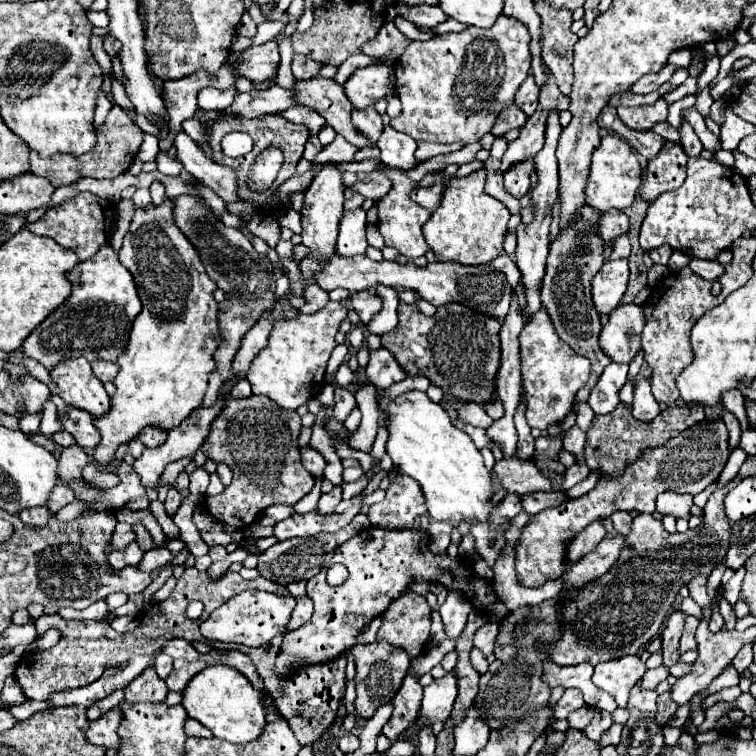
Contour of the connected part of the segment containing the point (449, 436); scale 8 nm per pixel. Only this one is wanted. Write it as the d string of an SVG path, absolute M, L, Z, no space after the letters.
M406 392L398 396L388 410L388 444L386 452L390 454L394 468L402 474L414 478L422 488L428 500L428 514L434 520L446 520L452 524L472 522L470 534L476 540L476 552L482 560L494 568L498 556L506 548L506 532L512 526L512 520L506 520L500 526L492 526L492 510L500 506L494 502L494 480L492 472L484 466L480 450L474 446L470 436L450 422L446 410L440 404L434 404L424 392Z

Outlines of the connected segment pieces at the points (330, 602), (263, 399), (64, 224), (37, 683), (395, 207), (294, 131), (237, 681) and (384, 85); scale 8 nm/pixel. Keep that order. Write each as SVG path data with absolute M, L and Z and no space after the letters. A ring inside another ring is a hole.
M368 528L360 536L344 542L332 558L334 562L342 562L350 576L340 586L328 586L324 572L316 574L308 580L308 598L314 602L314 614L310 622L302 624L298 630L288 632L282 642L282 650L278 656L276 672L290 674L296 666L328 662L356 644L356 636L364 624L368 624L374 616L384 612L388 604L408 590L408 584L414 578L426 578L430 582L440 582L448 590L462 590L474 608L482 614L490 612L488 606L496 602L496 594L488 580L472 578L470 570L456 560L450 560L446 554L432 554L428 548L428 532L420 530L382 530Z
M250 396L244 400L228 400L228 408L224 408L224 412L220 412L220 416L216 416L216 420L212 422L210 434L208 434L202 450L206 452L208 458L212 458L216 462L226 462L234 472L234 480L222 494L204 496L202 506L218 522L234 526L234 528L246 528L268 506L296 504L300 498L304 498L314 488L316 480L310 472L304 470L304 466L300 462L300 444L298 444L300 430L302 430L302 424L300 424L298 412L296 410L284 412L284 408L280 408L268 396Z
M80 192L74 198L46 210L46 214L36 220L34 224L28 224L28 228L38 236L54 238L60 246L72 248L80 260L92 258L102 246L110 240L110 226L114 218L114 206L108 200L102 200L90 192Z
M188 568L176 582L176 588L172 590L170 598L164 602L156 602L154 606L148 606L140 616L140 626L132 632L118 634L110 628L108 622L98 620L62 620L58 614L44 614L36 620L38 632L42 630L42 624L50 624L60 632L60 640L56 646L42 650L42 652L28 652L22 656L18 668L16 668L16 680L22 684L24 694L30 700L44 700L48 698L48 692L56 692L60 688L80 688L84 684L90 684L92 680L98 680L106 668L120 666L122 662L134 658L134 656L156 656L164 650L166 642L172 638L186 638L188 642L202 642L202 636L198 632L198 620L190 620L186 616L186 606L192 600L204 602L206 616L222 606L228 598L242 590L268 590L274 594L288 594L286 586L280 586L276 582L270 582L262 576L256 580L244 580L236 572L226 572L224 576L212 580L206 572L198 572L196 568Z
M384 166L382 174L392 182L392 190L376 202L376 208L378 208L378 220L380 220L378 222L378 230L384 236L386 246L394 246L394 248L398 248L400 254L404 254L406 258L414 260L414 258L424 256L428 252L428 244L426 244L426 240L422 236L422 224L428 220L430 212L424 210L422 206L418 206L410 198L410 192L416 188L416 182L410 180L408 172L410 170L404 170L404 168Z
M222 114L222 116L214 122L214 126L212 126L212 130L210 130L210 148L212 148L212 152L214 152L214 160L216 160L216 162L226 164L226 166L232 166L232 168L238 170L238 176L240 176L240 188L242 188L242 190L240 190L242 200L254 202L254 190L250 190L248 184L242 182L242 176L248 176L248 174L250 174L250 168L254 166L254 162L256 162L256 158L262 154L262 150L266 150L268 146L276 146L276 148L280 148L282 154L284 154L284 162L282 162L282 168L280 168L280 172L278 172L278 176L276 176L276 182L274 182L270 188L264 190L264 192L268 192L268 196L270 196L270 194L274 194L274 190L276 190L282 182L286 182L286 180L296 172L296 164L298 164L298 160L302 158L304 144L306 144L306 140L310 138L308 132L310 132L310 130L308 130L304 124L294 124L294 122L286 120L284 116L276 116L276 114L264 114L264 116L254 118L254 120L240 118L240 116L236 116L236 114ZM234 130L246 132L246 134L250 134L252 140L254 140L252 152L246 154L246 156L242 156L242 158L226 158L226 156L222 154L222 148L220 148L220 140L224 138L224 134L234 132Z
M224 664L208 666L200 674L196 674L182 694L182 706L186 708L190 718L210 728L216 738L228 740L232 744L254 742L266 728L268 710L264 704L264 694L256 690L246 676Z
M372 64L356 70L344 84L346 96L354 108L374 106L376 100L394 92L394 68Z

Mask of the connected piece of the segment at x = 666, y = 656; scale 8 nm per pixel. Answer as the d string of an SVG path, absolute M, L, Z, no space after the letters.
M676 610L668 622L666 622L666 628L662 632L662 664L666 668L670 668L672 664L676 664L680 660L680 654L678 654L678 640L682 636L682 628L684 628L684 620L686 620L686 614L682 610Z

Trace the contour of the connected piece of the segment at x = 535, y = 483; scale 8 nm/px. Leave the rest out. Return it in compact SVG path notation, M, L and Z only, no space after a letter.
M502 458L494 466L496 476L508 492L532 494L532 492L550 492L554 490L552 478L536 468L532 460L520 458Z

